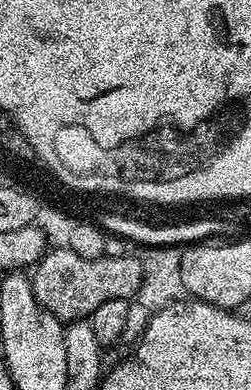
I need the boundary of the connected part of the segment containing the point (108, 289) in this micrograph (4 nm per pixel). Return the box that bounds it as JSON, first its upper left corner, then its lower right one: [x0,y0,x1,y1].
[31,247,142,323]

